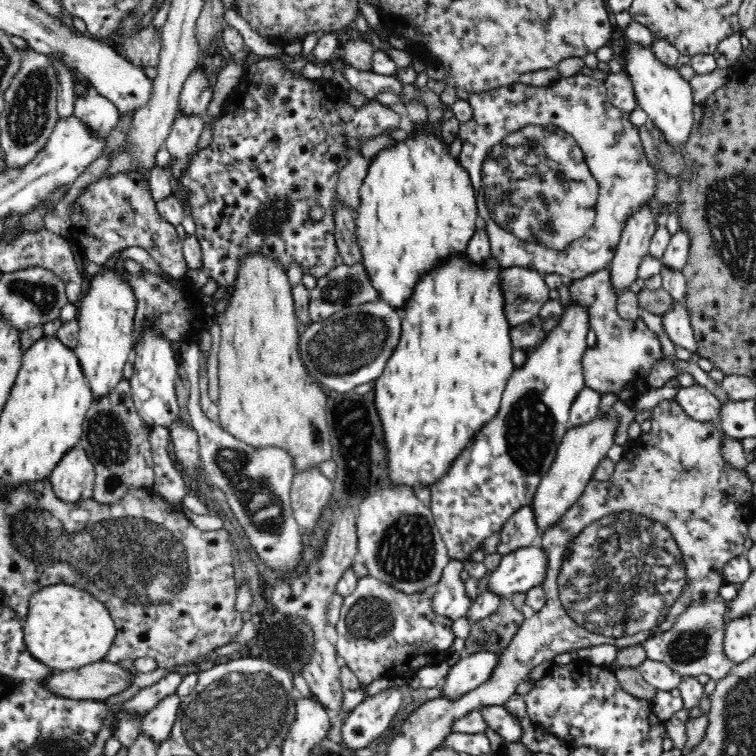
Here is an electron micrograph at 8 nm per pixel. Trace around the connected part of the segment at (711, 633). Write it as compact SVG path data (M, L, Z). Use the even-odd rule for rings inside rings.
M724 599L689 602L667 629L657 635L647 634L640 645L646 651L648 659L666 663L681 675L708 674L710 679L718 681L735 665L724 650L728 614L728 601Z

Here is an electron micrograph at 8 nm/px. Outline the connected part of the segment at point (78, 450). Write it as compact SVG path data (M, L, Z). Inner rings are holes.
M74 445L56 463L49 480L54 493L67 503L92 498L95 487L93 462L82 447Z

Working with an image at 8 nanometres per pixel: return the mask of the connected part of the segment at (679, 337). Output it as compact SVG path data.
M673 299L672 306L661 315L664 330L675 346L680 346L689 352L698 352L696 341L692 337L692 329L688 311L680 301Z

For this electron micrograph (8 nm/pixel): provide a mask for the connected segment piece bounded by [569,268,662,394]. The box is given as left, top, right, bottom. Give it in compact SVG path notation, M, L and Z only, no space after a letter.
M602 268L584 279L571 280L569 290L572 299L584 303L590 309L590 326L598 337L596 346L588 347L583 354L581 365L585 385L600 394L606 391L617 394L624 382L630 382L644 392L647 372L652 363L662 356L660 342L641 316L634 320L624 320L617 313L619 292L614 289L609 268Z

